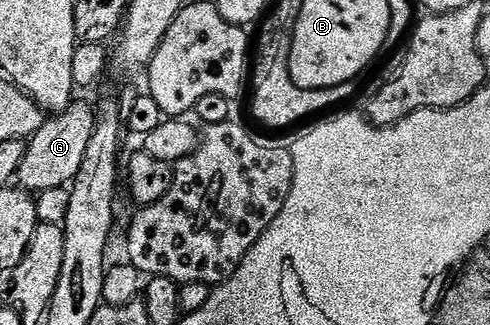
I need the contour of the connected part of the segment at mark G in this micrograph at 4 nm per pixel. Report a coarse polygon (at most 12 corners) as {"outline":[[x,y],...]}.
{"outline":[[71,103],[29,137],[17,187],[74,181],[92,142],[93,107]]}

